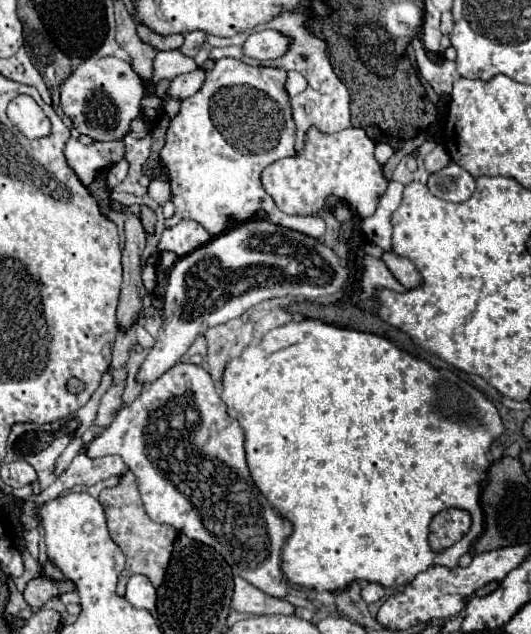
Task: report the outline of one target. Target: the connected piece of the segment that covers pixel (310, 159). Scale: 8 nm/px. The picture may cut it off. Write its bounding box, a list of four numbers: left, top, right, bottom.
[261,126,389,218]

